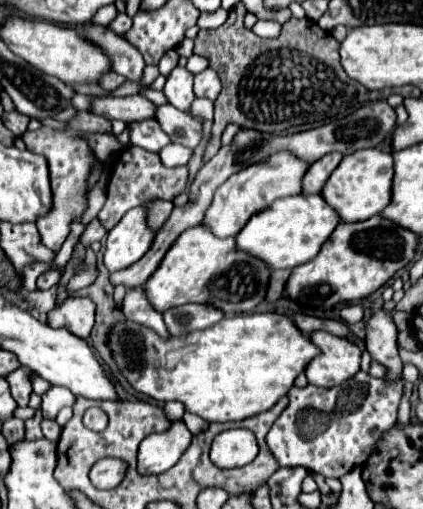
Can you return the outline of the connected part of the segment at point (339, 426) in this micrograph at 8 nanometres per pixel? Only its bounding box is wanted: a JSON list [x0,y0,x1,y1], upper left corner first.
[266,373,404,477]

